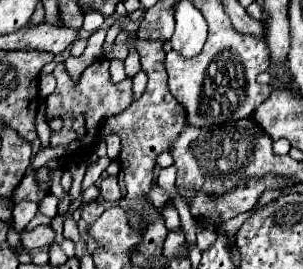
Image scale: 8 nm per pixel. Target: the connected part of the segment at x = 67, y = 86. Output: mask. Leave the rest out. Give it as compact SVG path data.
M99 59L93 65L89 65L77 85L71 85L71 79L67 77L63 63L59 63L55 67L53 75L57 79L57 87L47 97L47 117L61 117L63 129L57 133L51 133L51 147L67 145L71 141L79 141L81 147L77 149L77 153L73 153L73 159L85 161L95 147L95 137L99 133L103 119L117 115L129 107L129 103L131 103L131 79L125 79L117 85L111 83L109 63L106 59Z

